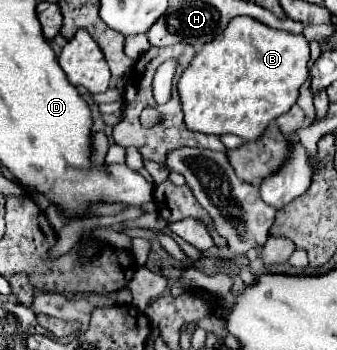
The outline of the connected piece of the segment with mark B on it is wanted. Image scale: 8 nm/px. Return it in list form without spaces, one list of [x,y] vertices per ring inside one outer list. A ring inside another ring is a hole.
[[[237,16],[225,28],[221,36],[213,42],[207,42],[201,52],[197,52],[191,64],[183,70],[177,90],[181,98],[181,108],[185,114],[185,124],[193,132],[201,134],[235,134],[245,142],[261,138],[273,120],[289,112],[297,102],[299,88],[307,80],[307,62],[309,62],[309,42],[303,34],[289,34],[283,30],[273,30],[255,18]]]

